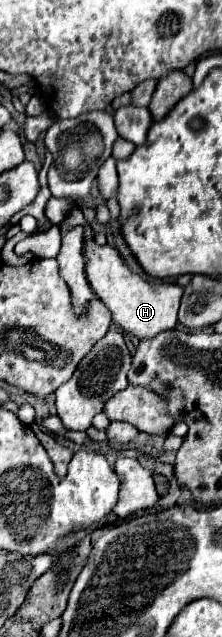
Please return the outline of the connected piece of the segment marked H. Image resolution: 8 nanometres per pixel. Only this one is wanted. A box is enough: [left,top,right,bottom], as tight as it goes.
[84,236,182,340]

